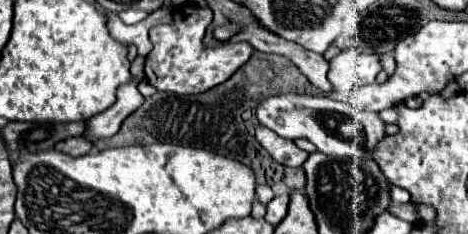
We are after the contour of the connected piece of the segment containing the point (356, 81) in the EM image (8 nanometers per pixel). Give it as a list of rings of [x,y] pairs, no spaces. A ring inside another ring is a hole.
[[[348,48],[330,60],[328,80],[338,92],[344,92],[372,84],[380,70],[382,66],[378,54],[366,54],[358,48]]]

